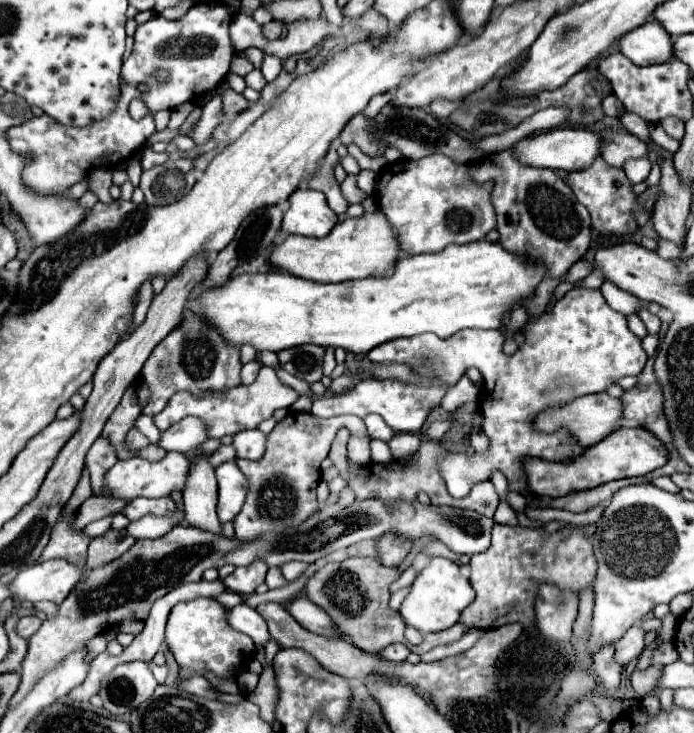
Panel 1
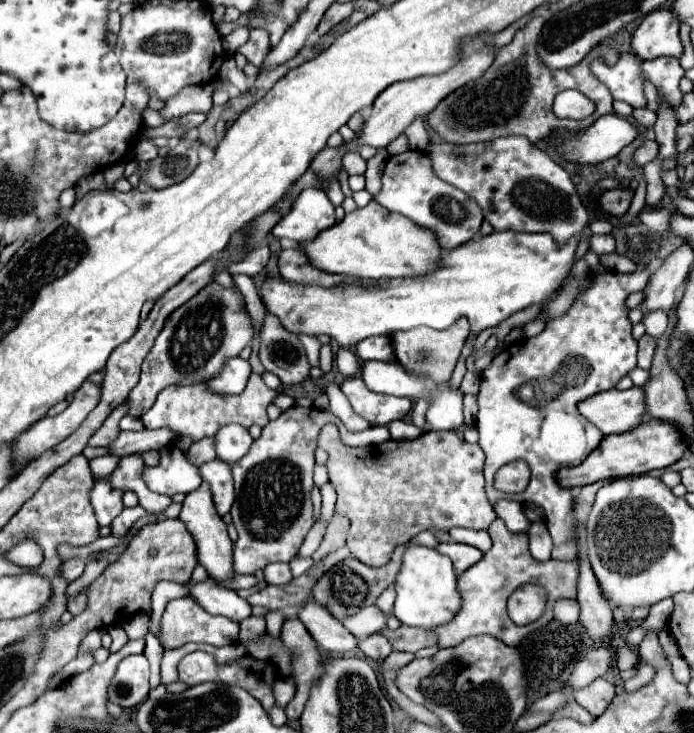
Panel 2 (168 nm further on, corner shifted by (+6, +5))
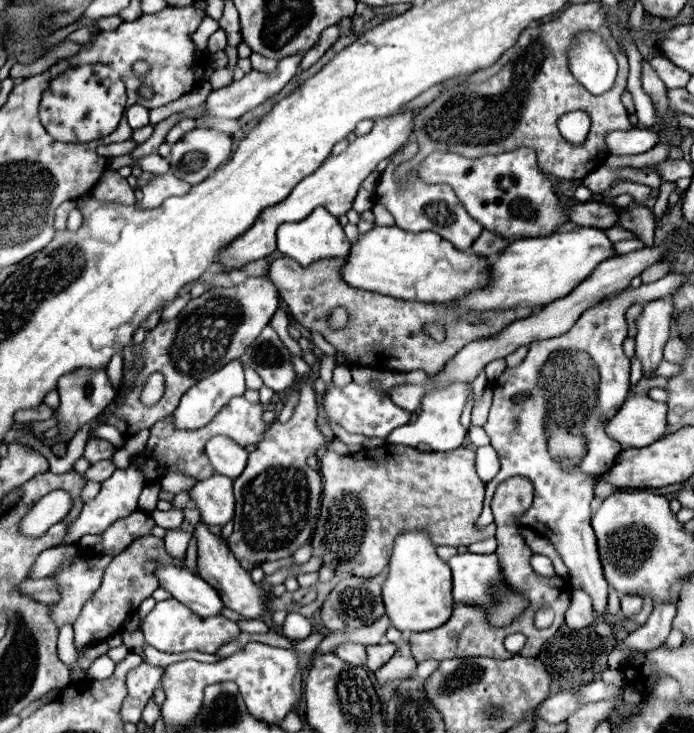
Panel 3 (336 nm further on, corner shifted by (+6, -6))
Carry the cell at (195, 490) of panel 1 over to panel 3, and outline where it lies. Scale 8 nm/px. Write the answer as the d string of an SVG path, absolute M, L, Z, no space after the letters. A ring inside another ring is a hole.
M200 522L194 530L194 536L198 538L198 574L218 592L218 596L222 598L224 606L238 612L240 616L244 616L246 620L256 620L262 616L262 612L266 610L266 592L260 584L252 582L250 572L244 570L240 566L240 562L236 560L236 556L232 556L232 552L226 548L228 544L212 534L204 522Z

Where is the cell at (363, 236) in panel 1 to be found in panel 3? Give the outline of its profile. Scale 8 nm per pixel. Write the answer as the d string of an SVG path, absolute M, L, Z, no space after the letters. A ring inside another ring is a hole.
M374 226L352 246L344 266L344 280L350 286L378 292L396 300L450 304L462 300L468 292L490 284L490 262L472 252L460 252L436 232L404 232L396 226Z

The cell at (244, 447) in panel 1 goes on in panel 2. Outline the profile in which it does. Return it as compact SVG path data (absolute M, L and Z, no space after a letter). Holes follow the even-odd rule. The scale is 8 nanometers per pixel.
M226 425L216 433L216 453L218 459L226 461L226 463L236 463L238 459L244 457L244 453L248 453L248 449L252 447L252 437L248 433L246 427L242 425Z

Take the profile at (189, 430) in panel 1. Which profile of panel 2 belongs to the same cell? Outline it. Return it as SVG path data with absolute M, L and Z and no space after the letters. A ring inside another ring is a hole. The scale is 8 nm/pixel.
M144 429L144 431L122 431L118 439L110 445L110 451L124 457L132 455L138 451L148 451L148 449L162 449L168 443L176 439L176 433L172 429Z

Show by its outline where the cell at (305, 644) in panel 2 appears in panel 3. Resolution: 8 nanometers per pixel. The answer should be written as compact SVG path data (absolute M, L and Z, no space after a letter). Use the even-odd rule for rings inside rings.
M292 612L292 614L286 616L286 622L284 622L282 628L284 628L284 636L286 636L288 640L292 640L292 642L304 640L304 638L308 638L310 632L312 632L312 626L310 626L308 618L304 618L304 616L296 614L296 612Z

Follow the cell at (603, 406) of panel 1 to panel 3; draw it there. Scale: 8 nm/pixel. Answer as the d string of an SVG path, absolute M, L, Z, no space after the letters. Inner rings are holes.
M646 394L628 396L618 414L608 420L606 432L624 448L648 446L668 434L668 406L648 398Z

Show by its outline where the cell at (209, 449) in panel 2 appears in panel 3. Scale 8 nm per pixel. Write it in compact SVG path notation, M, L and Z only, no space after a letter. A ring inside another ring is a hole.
M170 472L163 476L160 480L161 488L173 494L178 494L179 491L191 489L196 481L180 472Z

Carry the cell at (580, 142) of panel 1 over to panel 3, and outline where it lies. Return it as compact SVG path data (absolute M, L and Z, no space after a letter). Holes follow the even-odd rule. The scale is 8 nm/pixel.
M632 128L632 130L618 130L606 136L608 152L610 154L642 154L654 148L660 140L660 134L650 128Z

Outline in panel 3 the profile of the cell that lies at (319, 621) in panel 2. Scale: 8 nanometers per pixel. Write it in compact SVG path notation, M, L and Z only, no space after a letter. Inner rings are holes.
M342 644L336 650L336 654L352 666L364 666L366 664L366 648L360 644Z

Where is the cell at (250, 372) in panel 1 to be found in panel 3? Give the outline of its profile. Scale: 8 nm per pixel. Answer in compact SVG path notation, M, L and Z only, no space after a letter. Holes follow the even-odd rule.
M232 360L230 364L214 372L214 376L206 376L182 396L176 412L172 412L172 422L178 430L198 430L200 426L206 426L228 404L230 398L242 396L244 390L246 390L246 384L244 384L242 364L240 360Z

